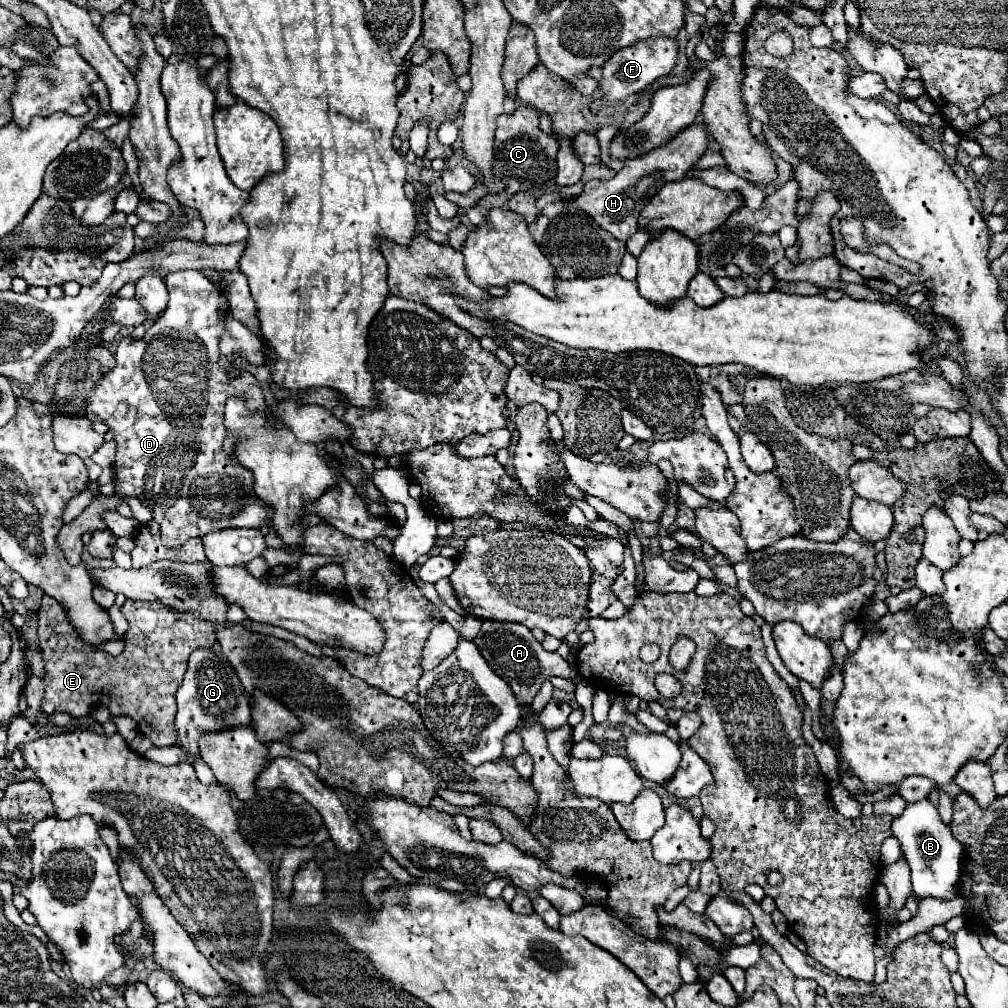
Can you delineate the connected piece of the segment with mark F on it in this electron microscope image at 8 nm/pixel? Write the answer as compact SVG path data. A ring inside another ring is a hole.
M652 36L644 42L636 42L628 48L618 50L606 64L604 64L604 78L602 78L602 100L606 104L614 104L624 100L630 94L642 92L646 86L650 86L656 78L670 74L670 70L676 66L678 60L678 38L670 36Z

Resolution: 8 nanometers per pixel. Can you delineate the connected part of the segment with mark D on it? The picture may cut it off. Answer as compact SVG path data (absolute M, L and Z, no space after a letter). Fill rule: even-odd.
M198 270L168 274L166 288L170 294L170 302L164 314L146 330L146 336L142 340L120 340L114 352L116 366L104 374L92 402L88 404L86 418L92 422L100 420L114 432L116 494L94 498L92 504L82 512L82 516L60 528L56 542L60 544L60 550L72 566L78 566L82 562L82 534L106 528L106 524L102 522L102 512L116 510L116 504L124 502L124 496L136 496L152 510L154 520L160 524L162 544L166 548L178 548L188 538L202 538L204 534L222 528L262 528L270 524L270 508L252 492L252 472L242 468L234 456L226 456L222 450L222 442L226 436L222 418L226 398L234 394L244 394L248 400L248 408L254 410L264 408L264 395L258 380L250 372L244 372L228 382L226 370L218 368L218 342L220 334L224 332L224 320L218 314L220 292ZM194 416L200 416L200 420L204 422L200 428L194 428Z

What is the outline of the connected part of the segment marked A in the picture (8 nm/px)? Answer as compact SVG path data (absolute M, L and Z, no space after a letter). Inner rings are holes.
M484 620L482 630L474 642L484 660L490 664L490 668L514 690L521 706L530 705L538 693L538 681L534 680L539 674L544 676L544 682L550 676L560 676L564 680L574 680L574 682L582 680L582 676L574 668L570 668L570 664L564 658L560 658L556 652L546 652L540 646L540 642L532 636L532 632L522 624Z

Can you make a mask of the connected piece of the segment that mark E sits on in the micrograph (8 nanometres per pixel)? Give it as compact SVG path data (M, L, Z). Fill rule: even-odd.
M42 598L42 606L38 610L38 638L40 638L40 648L42 648L42 660L46 664L46 674L44 674L44 700L42 700L42 710L46 714L52 712L66 712L72 718L82 718L88 716L94 704L112 704L112 714L124 714L134 718L140 724L140 732L148 736L154 746L174 746L176 744L176 728L174 728L174 718L176 718L176 690L182 682L182 676L186 672L188 656L198 650L198 648L212 648L216 642L216 632L214 624L198 618L194 614L180 614L160 602L134 602L126 600L122 606L124 618L130 622L128 628L128 638L126 638L126 648L118 658L112 658L106 654L102 648L94 648L84 644L70 622L66 620L64 608L50 598Z

